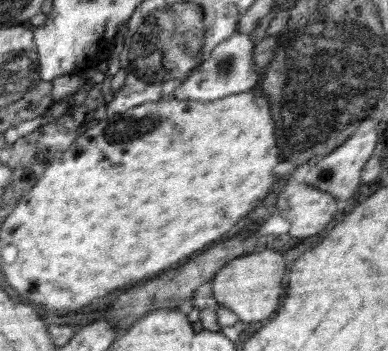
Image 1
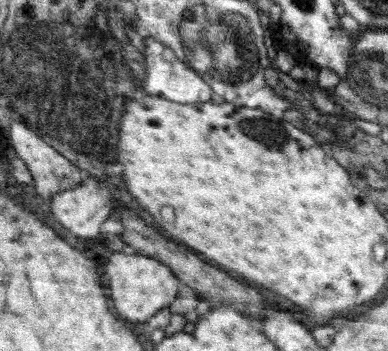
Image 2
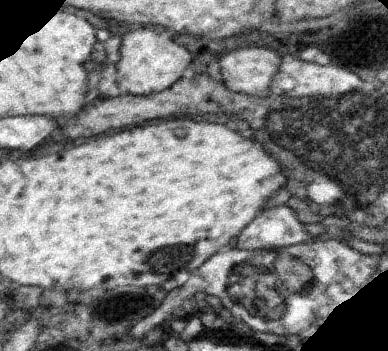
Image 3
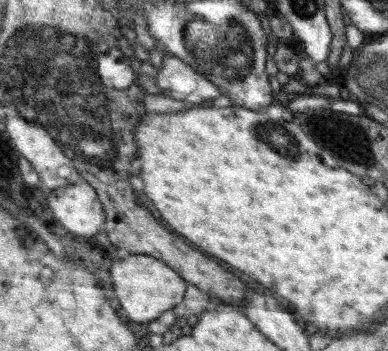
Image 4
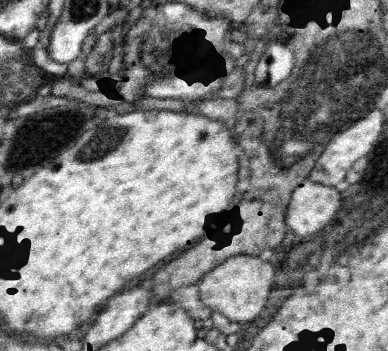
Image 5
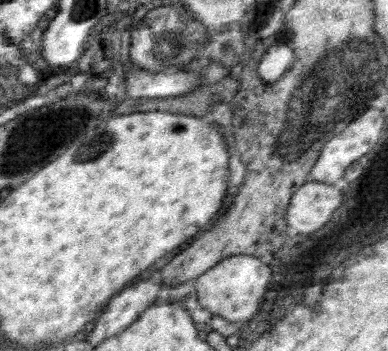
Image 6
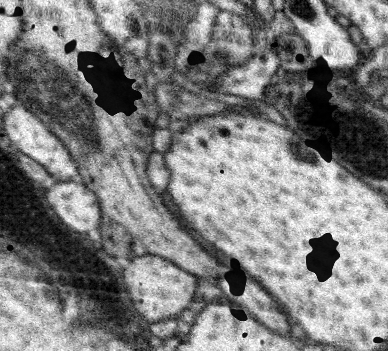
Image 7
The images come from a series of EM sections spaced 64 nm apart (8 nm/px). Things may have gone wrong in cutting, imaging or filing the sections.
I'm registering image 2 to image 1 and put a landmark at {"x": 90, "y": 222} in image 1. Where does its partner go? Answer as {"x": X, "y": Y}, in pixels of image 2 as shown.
{"x": 297, "y": 222}

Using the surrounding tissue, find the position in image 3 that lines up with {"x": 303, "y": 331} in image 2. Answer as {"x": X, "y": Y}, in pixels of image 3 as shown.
{"x": 6, "y": 145}

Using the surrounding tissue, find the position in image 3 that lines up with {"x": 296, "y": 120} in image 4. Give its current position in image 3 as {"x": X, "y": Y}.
{"x": 163, "y": 287}

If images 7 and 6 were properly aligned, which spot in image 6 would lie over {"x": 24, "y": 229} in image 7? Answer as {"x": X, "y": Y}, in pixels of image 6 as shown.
{"x": 363, "y": 229}

